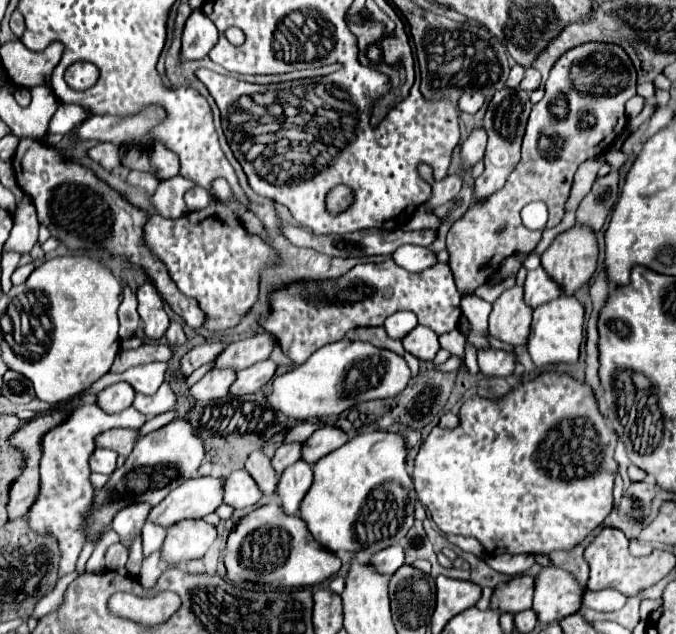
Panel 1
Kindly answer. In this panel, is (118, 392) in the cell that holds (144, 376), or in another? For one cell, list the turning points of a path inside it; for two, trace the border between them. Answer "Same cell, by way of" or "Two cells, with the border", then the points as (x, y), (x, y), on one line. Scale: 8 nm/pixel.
Two cells, with the border (94, 398), (105, 387), (109, 387), (113, 383), (120, 383), (121, 381), (129, 383), (136, 391), (136, 394)

